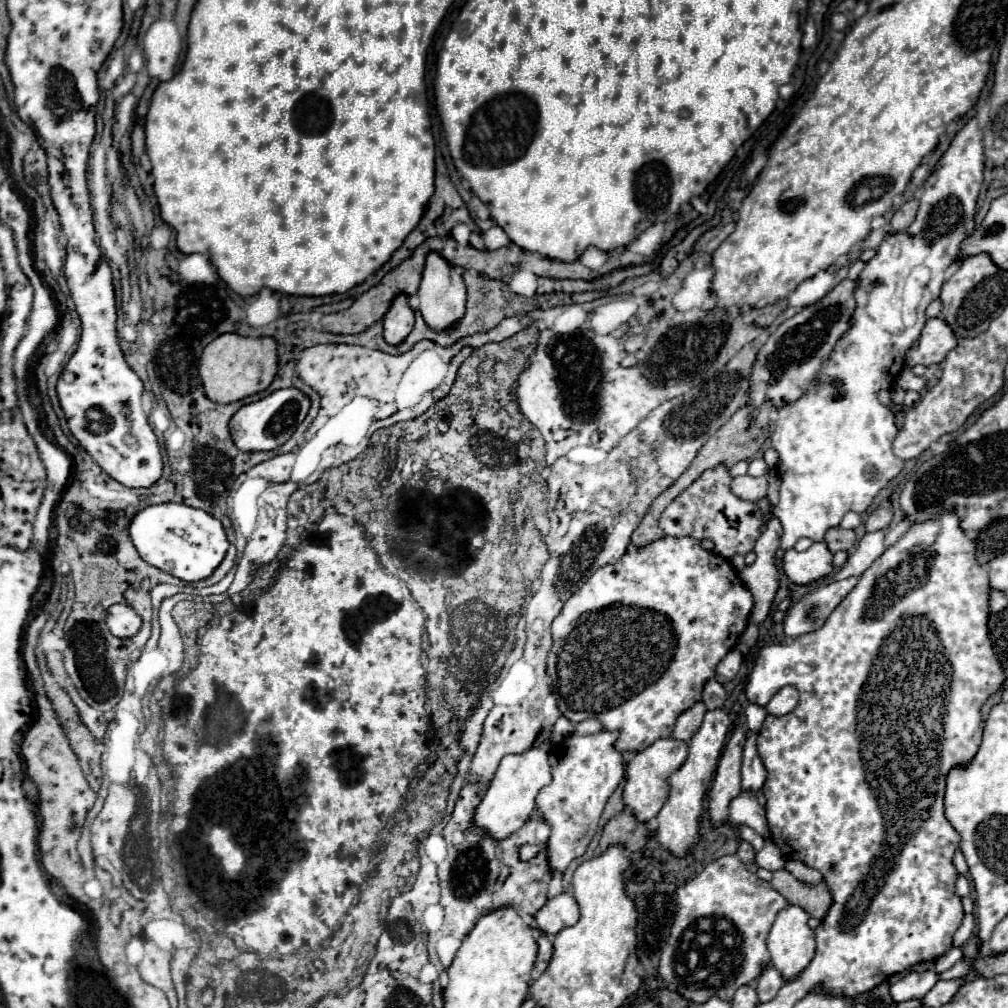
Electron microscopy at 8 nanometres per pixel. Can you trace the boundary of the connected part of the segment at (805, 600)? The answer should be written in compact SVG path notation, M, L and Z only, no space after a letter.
M851 576L805 594L795 606L787 610L787 616L783 620L785 636L797 638L819 630L829 614L839 606L839 602L855 588L855 584L857 578Z

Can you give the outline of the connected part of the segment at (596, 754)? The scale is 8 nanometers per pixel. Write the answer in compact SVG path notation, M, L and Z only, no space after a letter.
M601 730L599 734L591 736L571 734L567 740L553 746L553 750L549 752L553 780L551 784L539 790L535 804L543 820L551 828L547 840L547 854L551 868L559 874L565 872L571 860L579 858L587 850L587 844L595 836L599 816L605 808L607 798L615 792L615 788L625 776L621 754L613 748L613 742L615 732L607 730Z

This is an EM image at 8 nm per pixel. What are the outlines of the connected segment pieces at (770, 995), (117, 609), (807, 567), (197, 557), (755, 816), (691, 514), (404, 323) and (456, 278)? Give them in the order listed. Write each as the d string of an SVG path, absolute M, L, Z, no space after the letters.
M767 966L759 980L757 980L757 994L759 994L759 1002L769 1002L777 996L779 988L783 986L783 978L779 976L779 972L773 968L773 966Z
M113 604L107 610L107 626L117 638L131 638L141 628L141 618L131 606Z
M815 542L809 550L805 552L797 552L797 550L785 550L783 554L783 570L787 574L787 578L793 584L813 584L819 582L821 578L825 578L827 574L833 572L833 554L827 552L825 542Z
M175 502L147 506L137 512L129 524L129 536L145 562L185 582L209 578L229 548L225 530L217 518L205 510Z
M741 790L739 796L729 802L729 822L733 826L751 826L755 832L763 834L763 838L769 838L765 808L759 806L755 794L749 790Z
M711 468L703 472L689 488L685 488L659 516L659 526L667 536L683 538L691 536L697 540L711 540L715 544L713 552L723 558L731 558L735 554L747 554L753 550L755 540L759 538L763 526L761 510L745 500L739 500L731 488L731 476L727 468Z
M399 294L395 296L395 300L391 302L389 310L383 316L383 336L389 344L403 342L413 328L413 322L415 322L413 308L407 304L409 304L409 296Z
M429 252L427 254L427 260L425 260L423 278L421 278L417 296L421 300L419 312L421 312L423 320L427 322L427 326L431 326L437 332L453 328L455 326L455 320L461 320L463 318L465 300L467 300L467 288L465 288L465 282L463 282L461 268L451 266L449 260L443 258L439 252Z

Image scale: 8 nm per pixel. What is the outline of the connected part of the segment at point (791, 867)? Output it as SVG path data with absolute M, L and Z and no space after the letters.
M789 860L785 864L785 870L791 872L799 882L803 884L809 884L809 886L815 886L823 880L823 874L819 870L813 870L813 868L807 868L805 864L799 864L797 860Z

